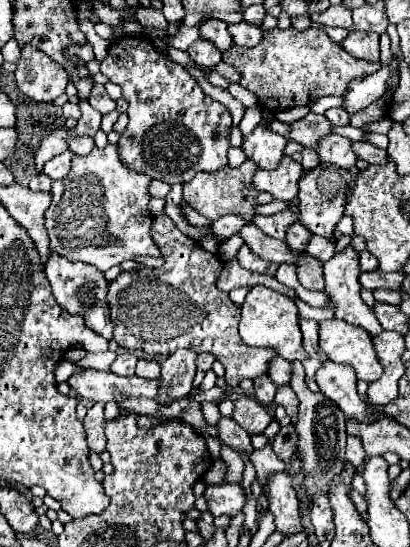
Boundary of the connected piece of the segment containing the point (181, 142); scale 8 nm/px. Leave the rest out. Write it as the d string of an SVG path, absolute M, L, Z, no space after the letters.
M124 36L108 48L106 60L100 64L102 74L122 88L122 96L128 100L128 126L118 142L118 154L122 164L134 172L142 172L154 180L168 184L184 184L198 172L214 172L228 164L226 152L230 148L232 118L224 104L202 92L200 84L176 62L160 54L152 40L142 36Z

